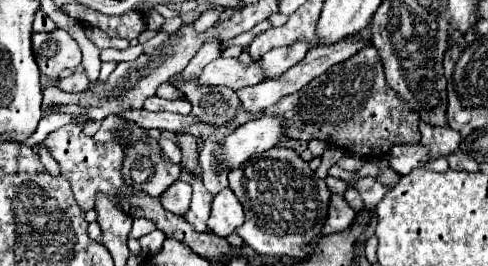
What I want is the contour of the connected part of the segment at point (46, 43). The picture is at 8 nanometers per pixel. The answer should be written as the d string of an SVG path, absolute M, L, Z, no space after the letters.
M59 28L49 34L33 34L33 52L39 70L47 78L55 80L63 70L81 64L81 50L77 48L77 42Z

